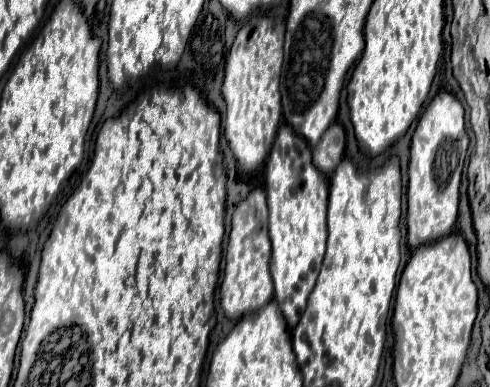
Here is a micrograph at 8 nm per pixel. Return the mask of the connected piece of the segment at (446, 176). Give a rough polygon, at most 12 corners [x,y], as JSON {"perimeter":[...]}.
{"perimeter":[[440,91],[412,135],[411,249],[450,235],[470,142]]}

